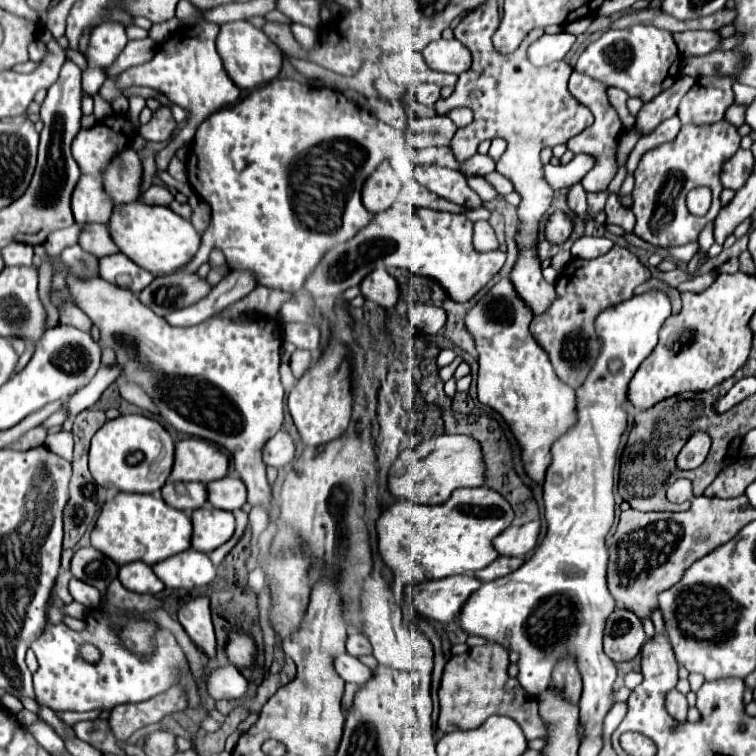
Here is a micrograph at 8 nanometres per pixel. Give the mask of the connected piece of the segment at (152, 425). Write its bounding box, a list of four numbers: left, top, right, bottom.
[89,414,175,494]

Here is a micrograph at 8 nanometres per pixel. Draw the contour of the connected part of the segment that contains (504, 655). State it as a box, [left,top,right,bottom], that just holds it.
[437,642,549,740]

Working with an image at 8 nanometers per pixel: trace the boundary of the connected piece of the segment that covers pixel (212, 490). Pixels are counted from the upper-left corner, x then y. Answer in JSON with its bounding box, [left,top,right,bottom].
[207,478,247,510]

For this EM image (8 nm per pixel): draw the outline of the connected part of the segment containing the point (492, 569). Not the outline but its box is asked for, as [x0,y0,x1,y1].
[475,556,525,582]

